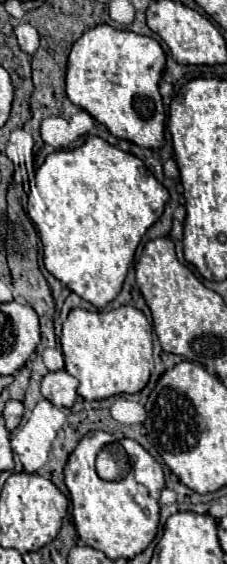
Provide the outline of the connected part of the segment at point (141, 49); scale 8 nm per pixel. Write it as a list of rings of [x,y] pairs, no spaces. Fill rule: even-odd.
[[[97,25],[83,33],[71,49],[67,65],[67,97],[85,109],[95,121],[103,123],[111,135],[137,143],[143,149],[161,149],[165,145],[165,109],[159,95],[159,79],[165,69],[165,51],[147,35],[121,31],[111,25]]]

